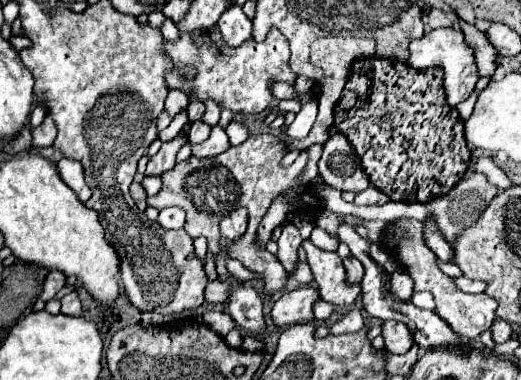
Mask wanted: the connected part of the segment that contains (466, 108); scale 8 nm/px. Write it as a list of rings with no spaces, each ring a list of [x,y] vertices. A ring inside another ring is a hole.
[[[474,90],[468,99],[461,102],[456,106],[457,111],[459,112],[459,117],[465,121],[469,116],[471,116],[475,102],[477,100],[478,93]]]

